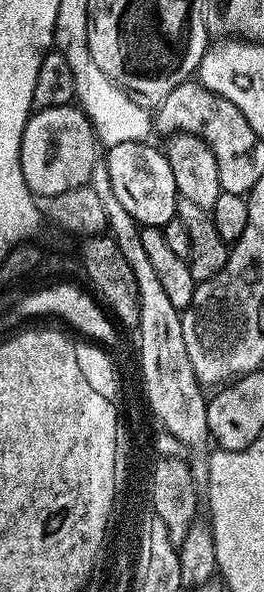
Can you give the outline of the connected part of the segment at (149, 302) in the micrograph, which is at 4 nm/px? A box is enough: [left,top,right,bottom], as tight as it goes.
[89,163,208,450]

